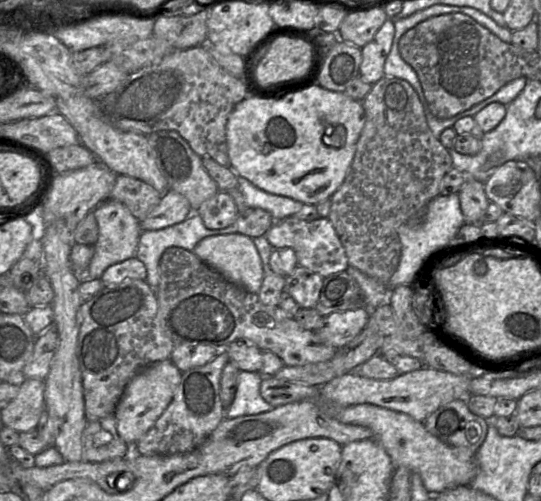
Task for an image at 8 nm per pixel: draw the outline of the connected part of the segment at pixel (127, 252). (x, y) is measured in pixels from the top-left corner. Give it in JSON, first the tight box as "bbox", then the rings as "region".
{"bbox":[82,200,142,281],"region":[[[106,200],[93,211],[98,224],[99,235],[94,245],[94,256],[89,267],[83,271],[82,281],[100,279],[104,271],[111,265],[129,258],[136,258],[138,242],[142,233],[140,221],[132,215],[125,205],[118,201]]]}

